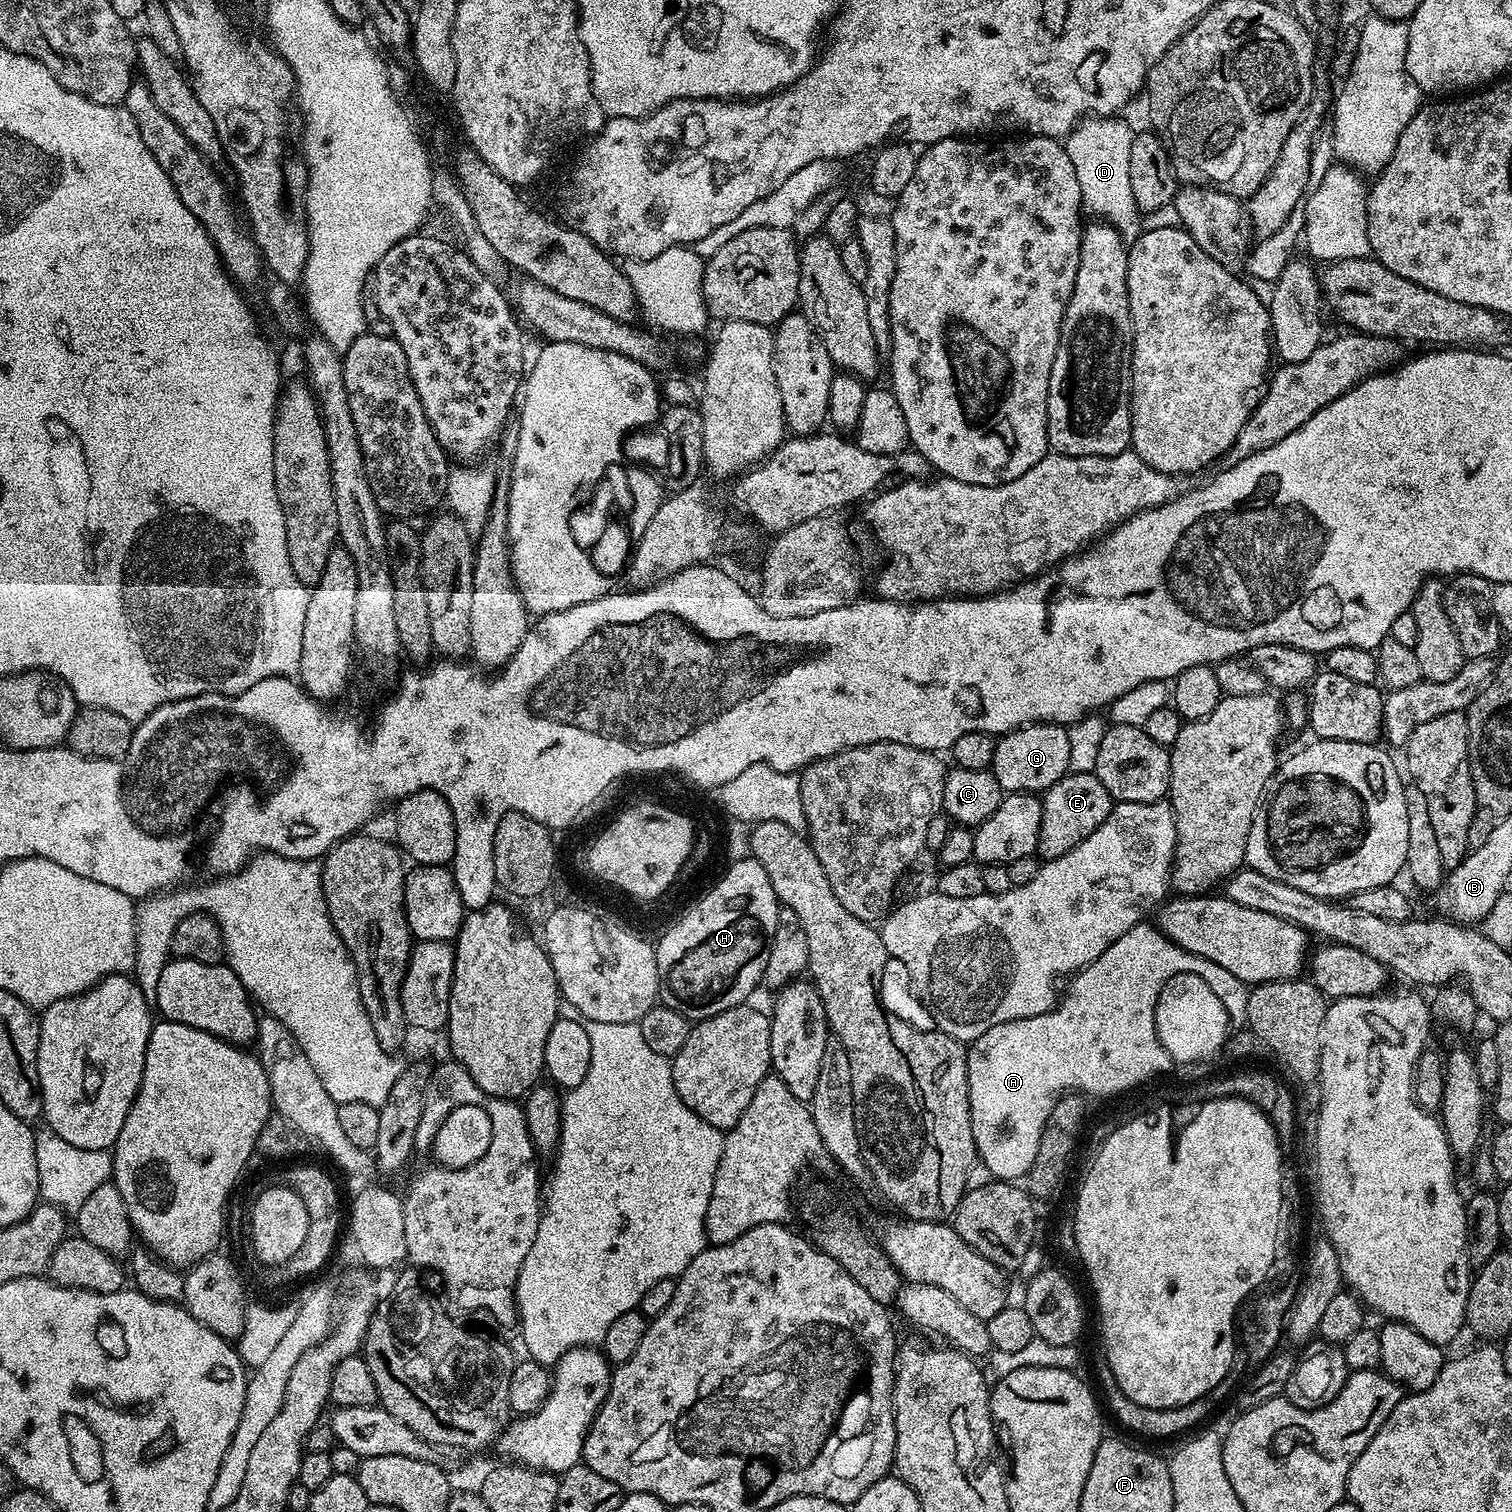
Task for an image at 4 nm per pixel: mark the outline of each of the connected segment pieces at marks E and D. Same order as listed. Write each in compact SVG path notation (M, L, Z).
M1069 771L1068 775L1054 782L1054 786L1050 786L1042 794L1042 826L1038 830L1035 855L1044 862L1062 858L1062 854L1074 850L1078 842L1090 838L1090 834L1094 834L1094 830L1098 830L1098 826L1106 822L1112 812L1113 803L1112 795L1108 793L1106 786L1102 786L1095 771Z
M1097 116L1081 120L1068 133L1066 147L1070 162L1074 162L1074 174L1078 174L1078 186L1084 195L1084 208L1096 215L1093 217L1109 224L1127 246L1140 237L1142 211L1135 201L1133 187L1130 186L1130 148L1134 131L1126 121L1120 119L1124 118Z

